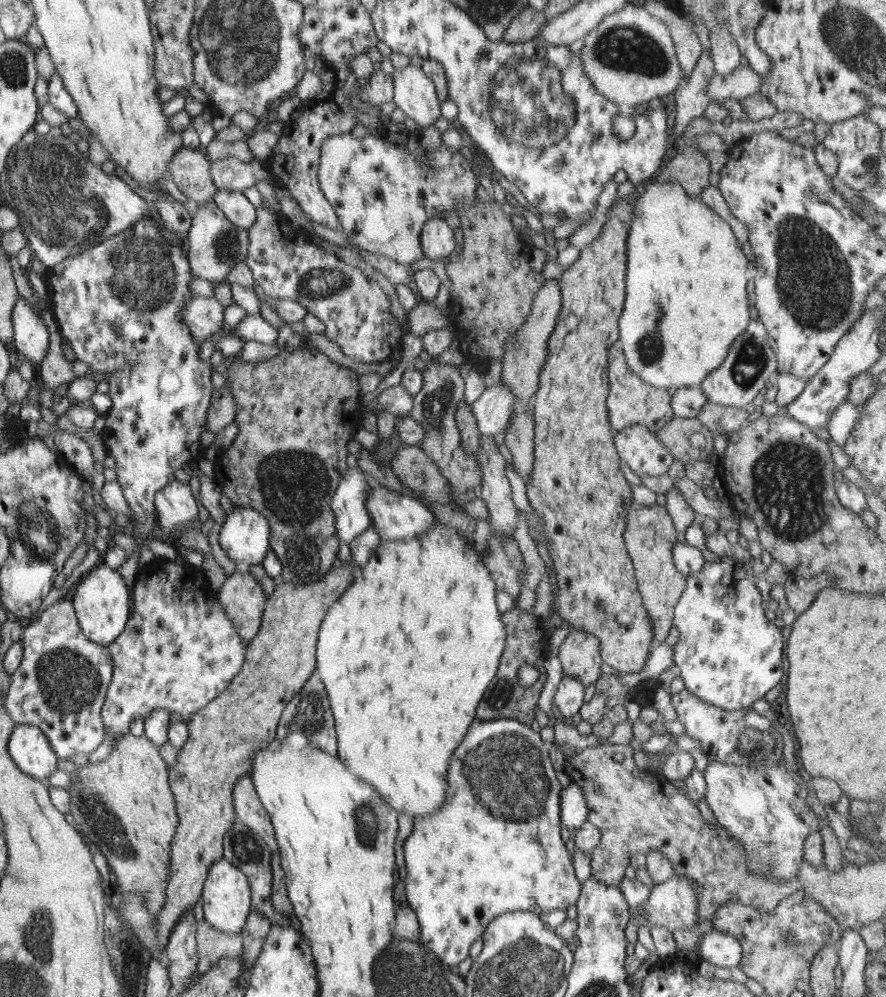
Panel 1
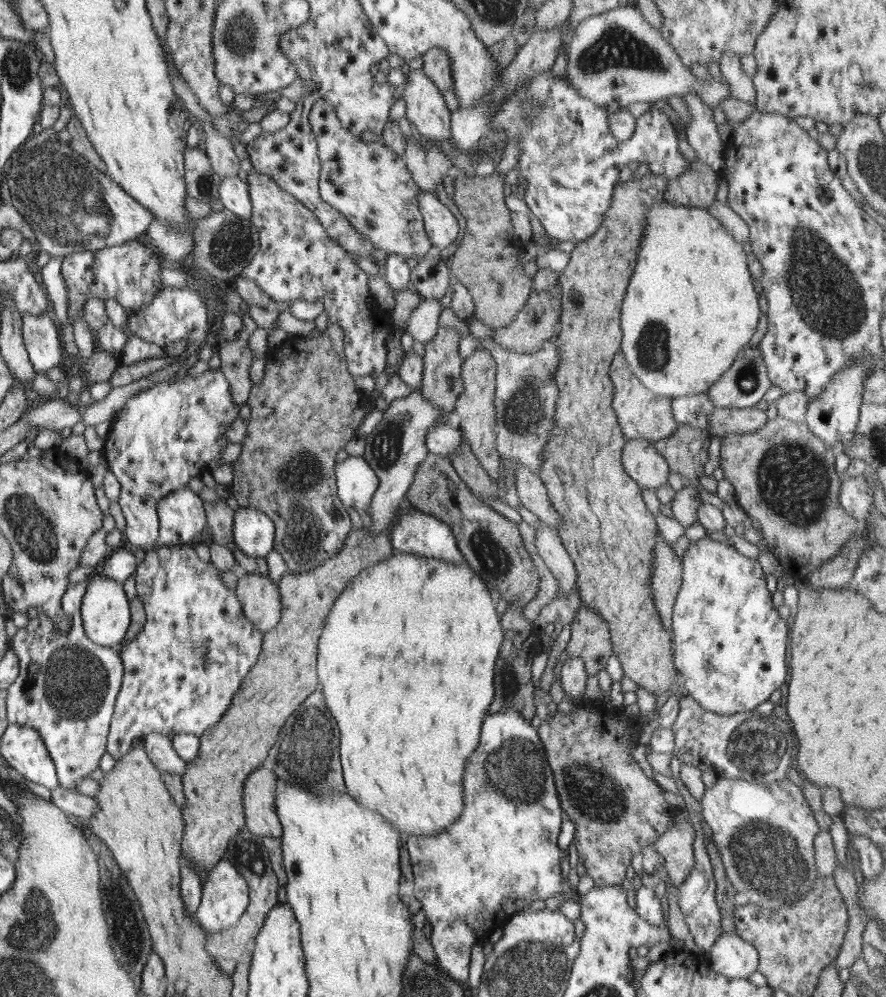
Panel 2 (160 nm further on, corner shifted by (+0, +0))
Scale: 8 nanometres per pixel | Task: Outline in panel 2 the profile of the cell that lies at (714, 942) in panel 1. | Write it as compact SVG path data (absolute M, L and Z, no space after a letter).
M724 934L715 940L708 956L712 967L724 976L733 979L746 979L758 966L758 951L752 943L744 940L736 934Z

